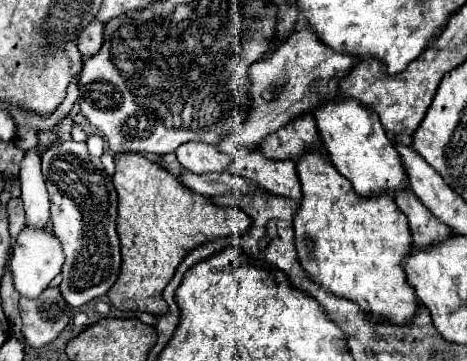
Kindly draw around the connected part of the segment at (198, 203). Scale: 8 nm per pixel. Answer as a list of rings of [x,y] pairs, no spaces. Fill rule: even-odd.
[[[119,154],[115,156],[115,174],[113,184],[119,194],[119,210],[117,210],[117,234],[121,242],[121,272],[111,290],[107,292],[111,306],[123,312],[147,312],[147,314],[165,314],[167,306],[161,298],[163,288],[173,278],[177,264],[185,254],[199,244],[205,244],[213,238],[245,232],[251,226],[251,218],[245,216],[239,208],[229,206],[215,206],[209,198],[191,192],[187,186],[183,186],[173,174],[169,174],[165,168],[157,166],[155,162],[147,160],[141,154]]]

